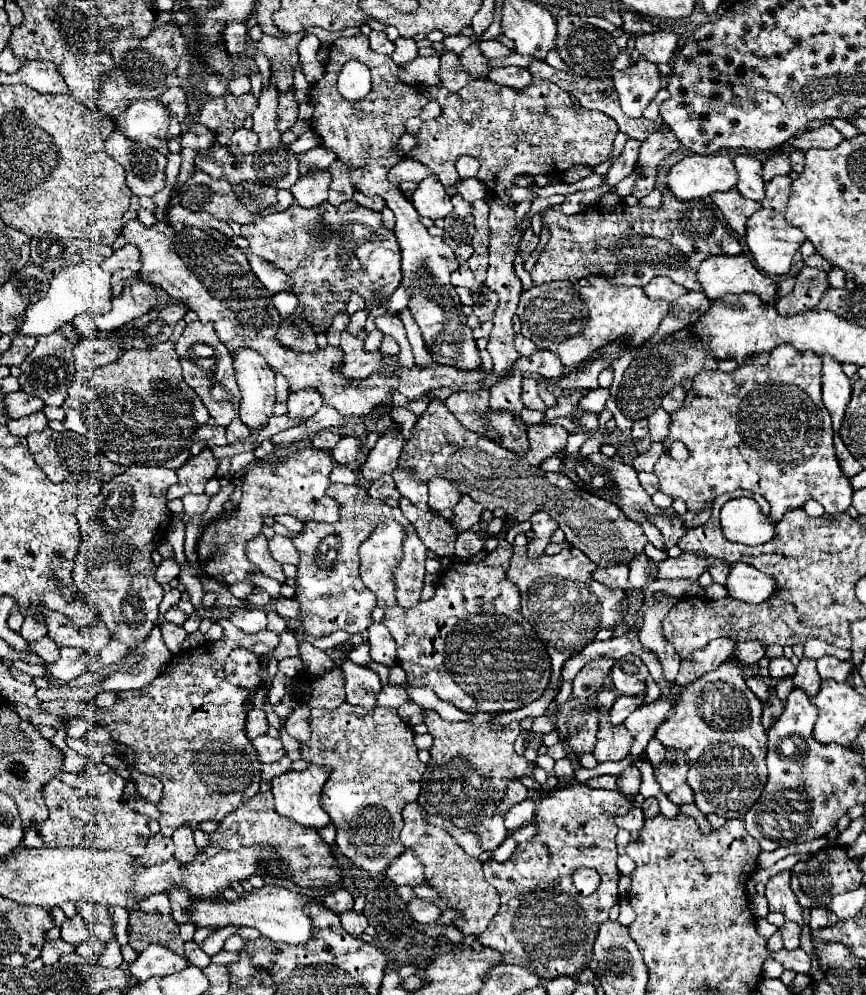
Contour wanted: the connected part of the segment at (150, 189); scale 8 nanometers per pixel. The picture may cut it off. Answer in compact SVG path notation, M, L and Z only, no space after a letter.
M117 127L105 141L105 151L127 171L127 187L135 195L155 195L165 185L167 159L139 141L125 137Z

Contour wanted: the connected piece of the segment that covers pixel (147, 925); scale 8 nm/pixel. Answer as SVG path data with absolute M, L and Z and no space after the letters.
M143 911L129 913L129 945L143 951L147 945L159 943L183 955L183 941L179 937L179 923L171 915L149 915Z

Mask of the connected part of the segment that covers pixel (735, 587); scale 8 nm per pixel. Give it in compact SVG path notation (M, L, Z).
M733 563L725 589L733 599L745 603L763 603L775 595L775 579L747 563Z

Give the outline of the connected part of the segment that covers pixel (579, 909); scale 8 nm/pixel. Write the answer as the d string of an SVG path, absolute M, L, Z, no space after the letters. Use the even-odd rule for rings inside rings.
M585 783L553 789L535 813L537 835L525 845L517 845L505 863L483 861L485 879L499 891L501 905L489 927L477 935L477 941L503 953L503 963L523 965L547 979L581 973L591 955L597 929L607 921L609 909L617 901L617 825L613 819L631 807L633 803L619 791L591 789ZM581 865L593 867L601 875L599 889L589 897L579 897L571 881L573 871Z

